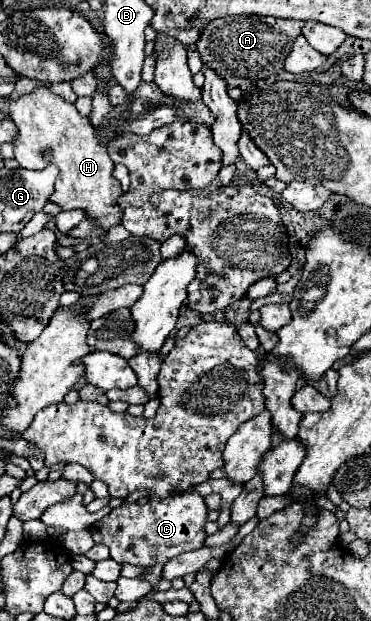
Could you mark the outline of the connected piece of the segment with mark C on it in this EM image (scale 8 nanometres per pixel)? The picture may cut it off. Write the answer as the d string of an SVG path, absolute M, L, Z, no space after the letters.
M181 493L165 499L151 499L145 505L139 503L123 503L121 507L113 509L107 517L97 521L91 527L91 535L95 543L103 543L109 547L111 557L117 563L129 565L159 565L167 563L169 559L203 547L205 541L205 525L207 521L207 507L199 493Z

